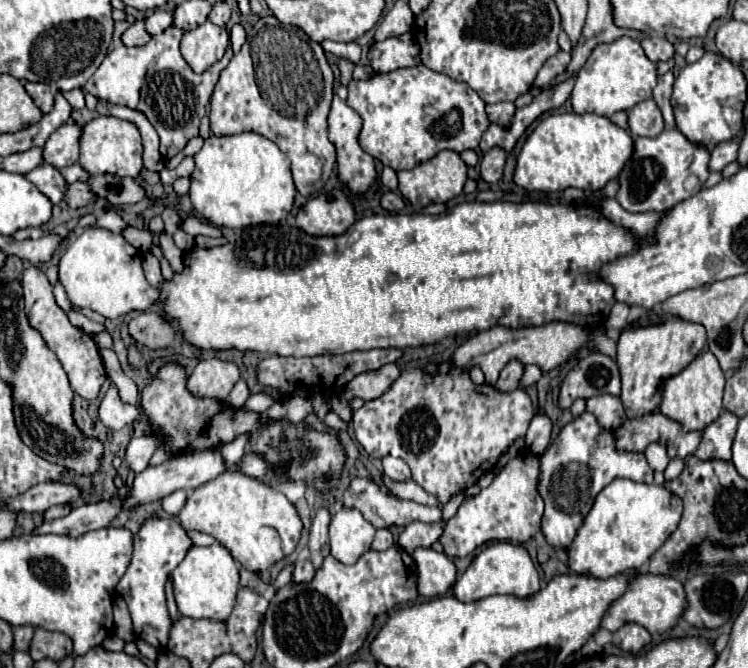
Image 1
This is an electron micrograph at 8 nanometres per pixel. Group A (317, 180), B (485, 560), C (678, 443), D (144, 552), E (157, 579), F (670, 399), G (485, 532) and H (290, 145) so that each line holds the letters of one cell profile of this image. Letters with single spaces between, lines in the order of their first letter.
A H
B
C
D E
F
G

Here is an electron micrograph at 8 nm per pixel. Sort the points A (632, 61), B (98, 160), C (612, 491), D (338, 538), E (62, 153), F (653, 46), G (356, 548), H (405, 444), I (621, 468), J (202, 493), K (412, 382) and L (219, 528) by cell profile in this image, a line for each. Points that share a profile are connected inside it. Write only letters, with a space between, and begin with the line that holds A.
A
B
C
D G
E
F
H K
I
J L

